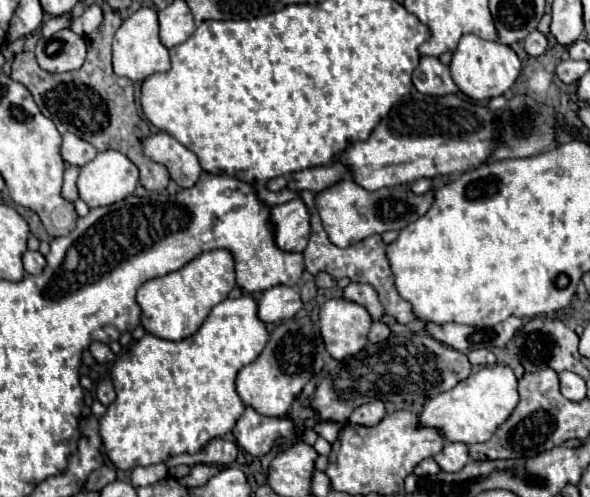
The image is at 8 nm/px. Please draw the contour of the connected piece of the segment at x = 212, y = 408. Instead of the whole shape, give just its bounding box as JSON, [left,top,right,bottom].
[99,296,269,470]

